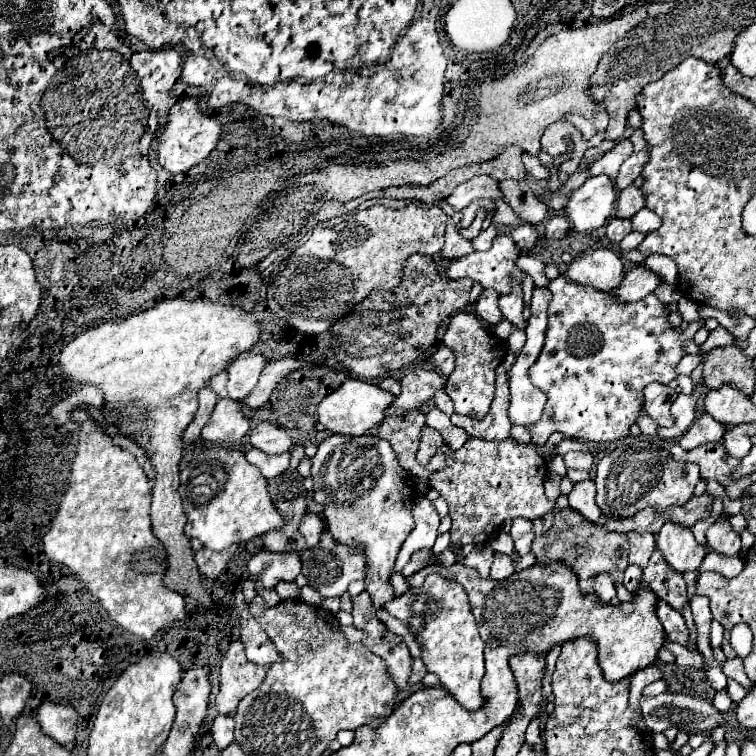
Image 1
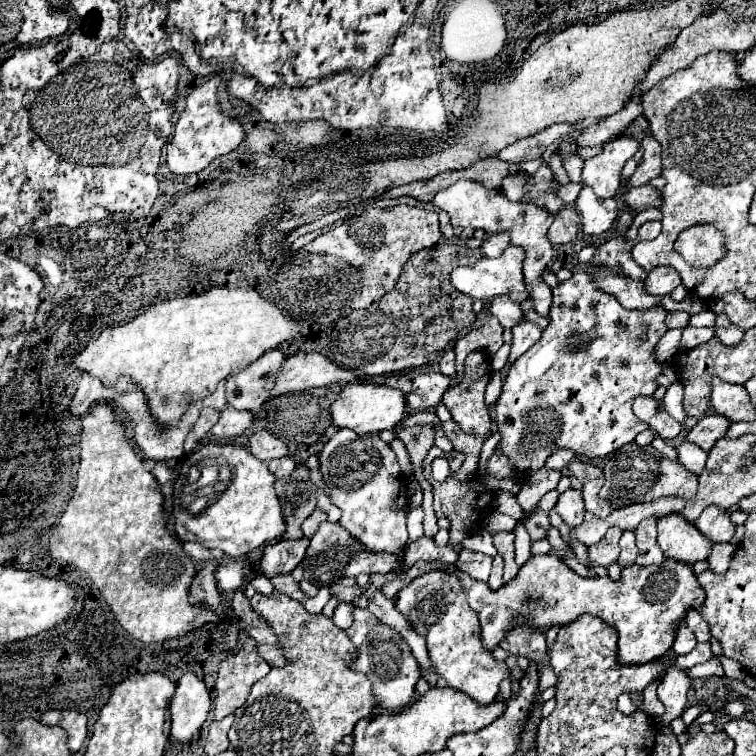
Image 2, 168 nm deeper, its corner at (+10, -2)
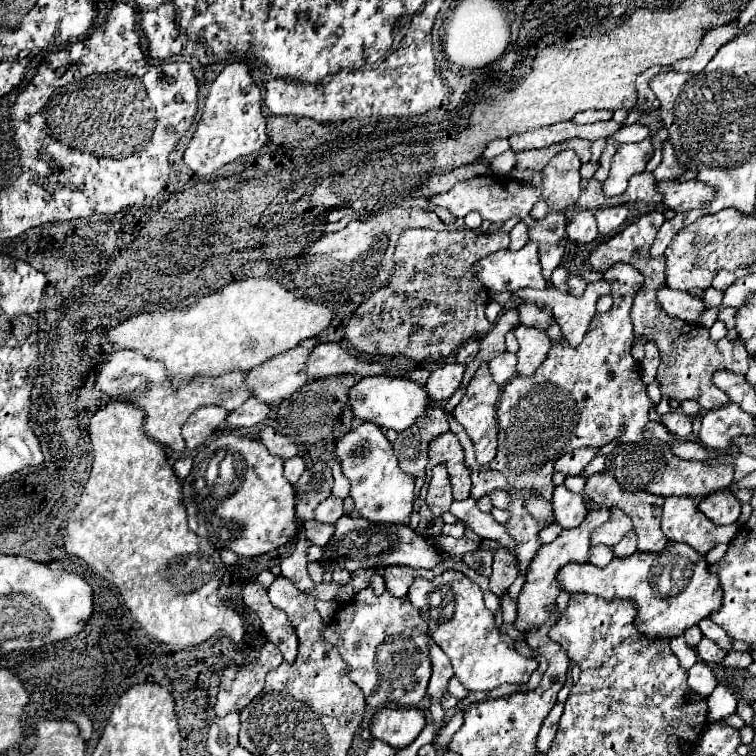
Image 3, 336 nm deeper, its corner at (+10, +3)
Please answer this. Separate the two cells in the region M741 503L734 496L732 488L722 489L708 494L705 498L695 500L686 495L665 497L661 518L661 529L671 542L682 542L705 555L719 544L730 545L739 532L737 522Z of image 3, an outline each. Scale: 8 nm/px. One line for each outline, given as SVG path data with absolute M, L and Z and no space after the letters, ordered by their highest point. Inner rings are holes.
M732 488L722 489L698 500L698 509L716 525L733 525L740 516L741 503Z
M686 495L665 497L661 518L661 529L664 536L671 542L682 542L695 548L697 552L705 555L719 544L730 545L731 540L739 532L740 525L716 525L698 509L698 500Z

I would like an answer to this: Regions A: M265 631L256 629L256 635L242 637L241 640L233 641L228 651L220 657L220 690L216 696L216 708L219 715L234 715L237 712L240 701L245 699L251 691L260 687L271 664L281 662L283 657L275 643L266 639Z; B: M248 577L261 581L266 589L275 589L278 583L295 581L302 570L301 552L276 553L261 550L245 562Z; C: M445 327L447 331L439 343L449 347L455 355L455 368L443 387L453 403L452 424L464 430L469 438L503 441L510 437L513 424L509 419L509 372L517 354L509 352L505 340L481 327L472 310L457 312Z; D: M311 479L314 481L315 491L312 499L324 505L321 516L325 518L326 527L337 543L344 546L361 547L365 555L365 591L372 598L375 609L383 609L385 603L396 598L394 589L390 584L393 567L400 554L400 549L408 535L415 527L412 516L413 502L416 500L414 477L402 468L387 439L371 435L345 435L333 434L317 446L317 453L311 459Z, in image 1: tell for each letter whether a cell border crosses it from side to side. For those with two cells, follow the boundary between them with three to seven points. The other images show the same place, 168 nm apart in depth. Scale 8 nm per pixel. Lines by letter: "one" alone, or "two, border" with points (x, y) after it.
A: two, border (242, 641), (244, 644), (244, 654), (250, 660), (257, 664), (266, 664), (269, 667)
B: one
C: two, border (508, 351), (495, 369), (493, 396), (489, 410), (483, 417), (478, 419), (454, 412)
D: one

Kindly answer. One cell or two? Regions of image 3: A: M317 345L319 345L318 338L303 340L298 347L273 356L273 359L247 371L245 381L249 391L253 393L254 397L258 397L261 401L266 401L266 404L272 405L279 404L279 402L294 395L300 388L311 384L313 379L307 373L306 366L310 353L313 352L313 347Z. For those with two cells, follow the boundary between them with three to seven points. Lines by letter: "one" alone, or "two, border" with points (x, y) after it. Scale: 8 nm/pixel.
A: one

